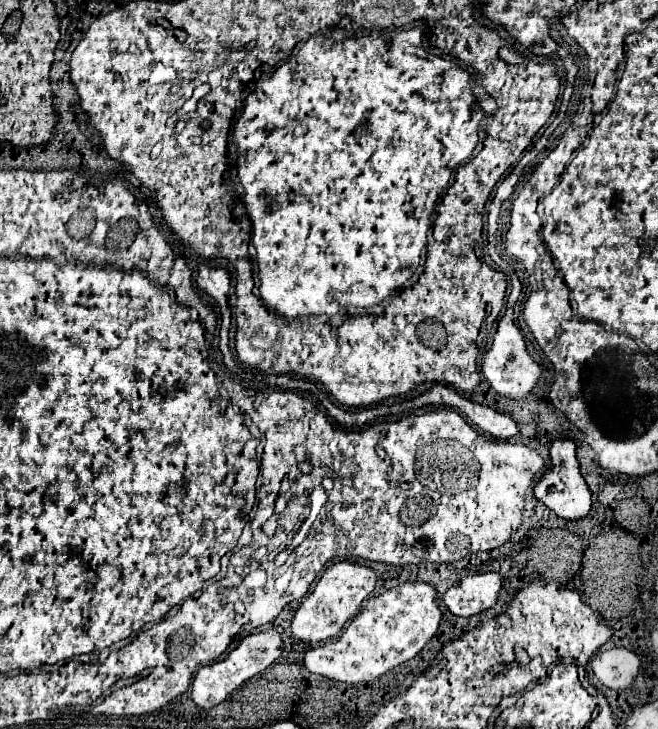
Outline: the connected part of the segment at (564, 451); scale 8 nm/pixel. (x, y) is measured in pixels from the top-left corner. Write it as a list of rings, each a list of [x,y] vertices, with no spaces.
[[[555,440],[549,448],[551,466],[545,470],[541,480],[535,486],[535,498],[551,508],[557,516],[577,520],[585,518],[591,510],[591,492],[579,472],[579,462],[575,456],[575,442],[573,440]]]

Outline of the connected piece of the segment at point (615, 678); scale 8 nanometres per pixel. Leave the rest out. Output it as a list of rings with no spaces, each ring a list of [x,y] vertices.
[[[615,646],[595,654],[591,666],[601,684],[615,690],[627,690],[631,686],[631,680],[637,676],[639,658],[635,656],[635,652],[623,646]]]

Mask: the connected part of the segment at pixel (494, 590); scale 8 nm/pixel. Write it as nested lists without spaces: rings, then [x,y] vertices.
[[[495,572],[467,576],[443,594],[443,604],[455,616],[473,616],[495,606],[503,578]]]

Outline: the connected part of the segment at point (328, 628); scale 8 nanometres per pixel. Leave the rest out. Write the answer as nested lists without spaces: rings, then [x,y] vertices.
[[[337,562],[331,564],[323,576],[319,578],[315,590],[301,602],[299,610],[295,612],[291,632],[295,638],[303,642],[323,642],[341,632],[349,616],[355,616],[363,604],[363,600],[373,592],[375,588],[375,572],[367,566],[351,564],[351,562]]]

